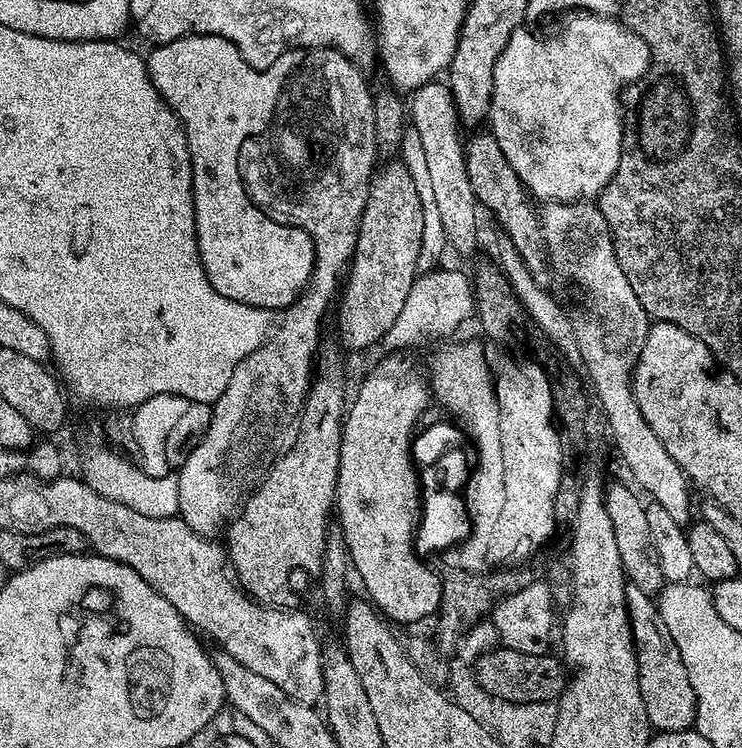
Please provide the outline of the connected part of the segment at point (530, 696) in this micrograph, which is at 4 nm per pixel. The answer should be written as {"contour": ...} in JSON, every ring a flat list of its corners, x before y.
{"contour":[[500,647,489,648,474,661,475,678,482,690,510,703,559,701,566,687,566,668,557,657,556,661,552,654,539,656,526,650]]}

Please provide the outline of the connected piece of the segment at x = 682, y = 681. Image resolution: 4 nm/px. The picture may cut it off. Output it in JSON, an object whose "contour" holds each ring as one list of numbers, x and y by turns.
{"contour":[[629,585,625,592,636,661,639,664,639,689,642,690,648,723,655,731,689,731,695,725,697,696,694,694,686,666,682,663,682,654,662,621,657,601,632,585]]}

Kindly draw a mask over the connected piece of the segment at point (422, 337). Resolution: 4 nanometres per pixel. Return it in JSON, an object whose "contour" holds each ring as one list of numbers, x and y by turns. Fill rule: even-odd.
{"contour":[[435,268,431,272,417,275,409,297,398,314,397,321,381,340,388,352,402,352,404,348,418,346,430,338,442,338,450,335,462,322,476,310,476,296,471,279,456,270]]}

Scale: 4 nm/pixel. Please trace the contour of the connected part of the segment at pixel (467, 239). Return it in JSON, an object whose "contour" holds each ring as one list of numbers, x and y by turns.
{"contour":[[444,82,424,84,411,93,410,126,418,130,418,139,422,141,422,150,426,153,426,167,430,173,430,190,434,206,438,206,438,218,442,218,442,230,445,241,460,256,472,256,478,252,476,221,478,205,476,195,470,186,464,161,464,145,460,130,462,123,456,112,456,103,452,89]]}

